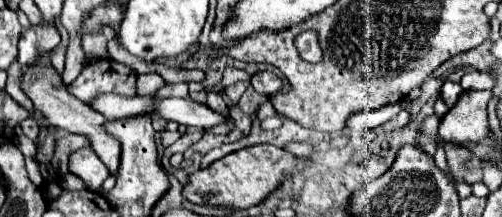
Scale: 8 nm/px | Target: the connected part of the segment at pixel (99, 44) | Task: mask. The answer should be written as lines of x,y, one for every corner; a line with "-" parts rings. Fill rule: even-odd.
103,29
101,33
97,35
89,35
81,41
83,45
83,51
87,55
87,61
97,61
97,59
107,59
107,43
109,39
115,37
115,31
113,29

